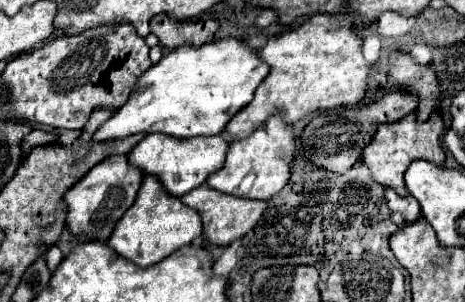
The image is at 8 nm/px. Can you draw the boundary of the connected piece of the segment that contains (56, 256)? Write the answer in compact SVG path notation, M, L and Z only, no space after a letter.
M52 246L52 248L44 254L44 258L46 258L46 264L48 264L50 272L54 272L54 270L58 268L58 264L62 262L62 252L60 252L58 246Z

